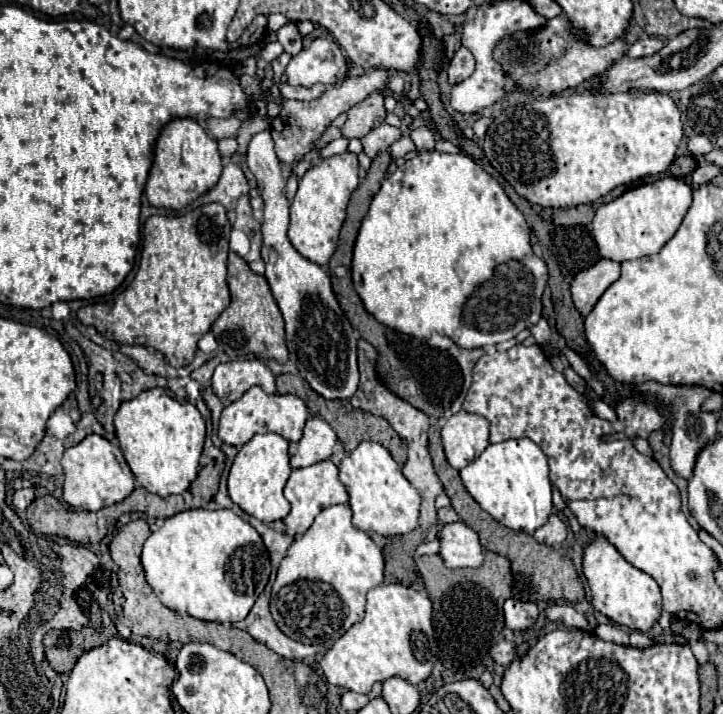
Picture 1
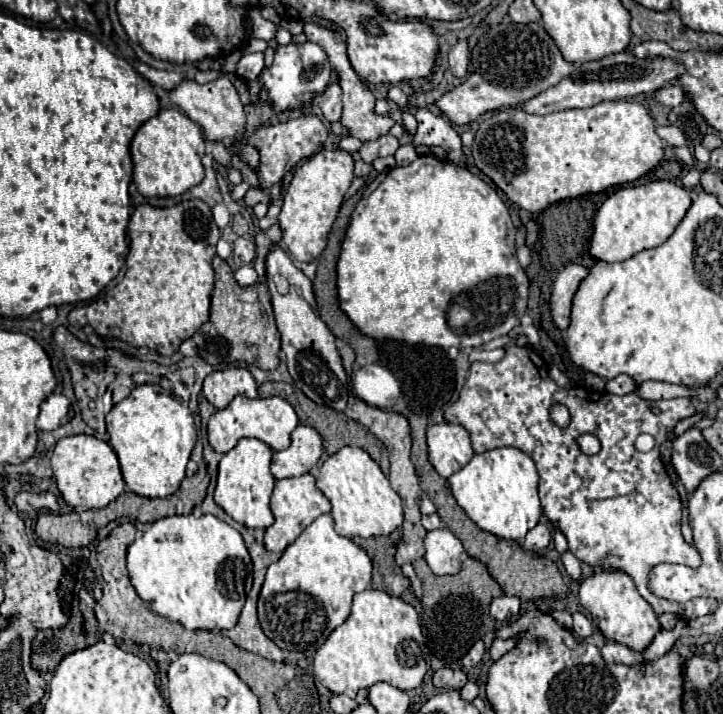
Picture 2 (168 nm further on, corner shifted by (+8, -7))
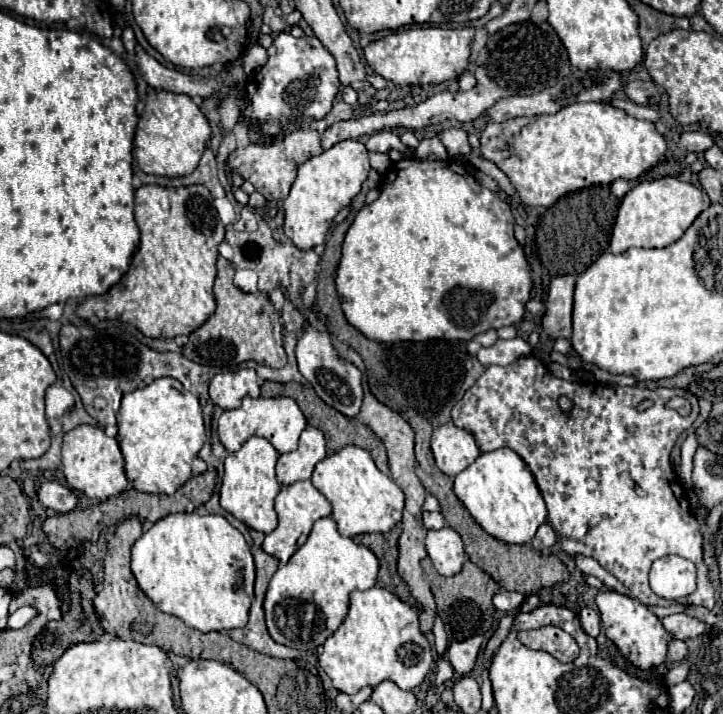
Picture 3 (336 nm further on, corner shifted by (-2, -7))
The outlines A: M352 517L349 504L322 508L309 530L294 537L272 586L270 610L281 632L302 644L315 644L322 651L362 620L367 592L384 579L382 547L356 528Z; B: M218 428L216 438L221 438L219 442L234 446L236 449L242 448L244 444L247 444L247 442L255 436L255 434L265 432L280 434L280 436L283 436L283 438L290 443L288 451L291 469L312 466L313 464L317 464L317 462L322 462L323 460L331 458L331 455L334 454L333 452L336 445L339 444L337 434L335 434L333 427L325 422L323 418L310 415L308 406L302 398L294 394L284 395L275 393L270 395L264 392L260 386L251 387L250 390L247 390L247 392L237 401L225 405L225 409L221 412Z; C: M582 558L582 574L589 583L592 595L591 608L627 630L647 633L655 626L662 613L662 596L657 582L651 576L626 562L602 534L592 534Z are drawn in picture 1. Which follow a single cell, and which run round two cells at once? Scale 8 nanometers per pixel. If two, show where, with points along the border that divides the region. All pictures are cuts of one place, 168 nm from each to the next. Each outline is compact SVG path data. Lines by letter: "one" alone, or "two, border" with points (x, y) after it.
A: one
B: two, border (310, 415), (304, 423), (300, 438), (290, 443)
C: one

